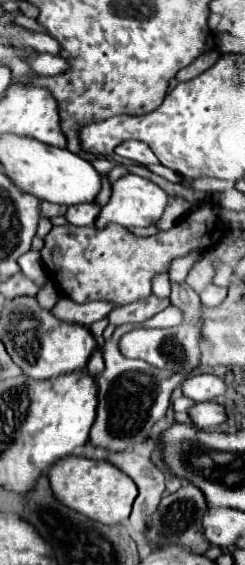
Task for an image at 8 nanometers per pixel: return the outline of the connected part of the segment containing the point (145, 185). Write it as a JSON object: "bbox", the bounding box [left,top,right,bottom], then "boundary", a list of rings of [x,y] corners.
{"bbox":[95,175,169,229],"boundary":[[[123,175],[121,179],[117,179],[113,183],[111,199],[101,209],[99,217],[95,219],[95,227],[105,229],[109,223],[117,223],[117,225],[123,225],[127,229],[131,229],[131,227],[149,227],[149,225],[155,225],[155,221],[161,219],[167,205],[169,205],[169,197],[161,187],[157,187],[155,183],[151,183],[151,181],[147,181],[139,175]]]}

